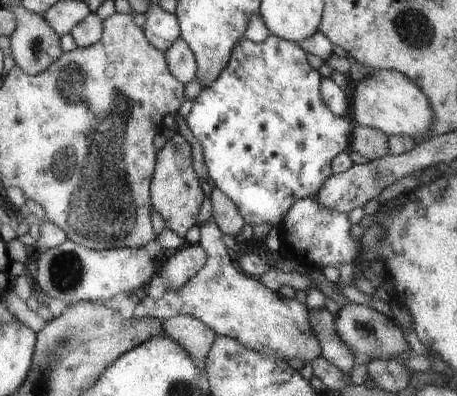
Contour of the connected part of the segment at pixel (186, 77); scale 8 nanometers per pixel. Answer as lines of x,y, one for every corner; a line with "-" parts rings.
181,36
175,38
173,44
170,44
163,54
165,54
166,70
169,70
181,84
186,85
195,79
195,57

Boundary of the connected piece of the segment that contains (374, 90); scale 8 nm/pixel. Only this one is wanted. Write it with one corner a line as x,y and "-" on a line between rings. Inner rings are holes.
367,69
367,76
350,84
350,117
355,124
381,130
386,136
423,136
431,126
431,105
423,91
404,74
387,69

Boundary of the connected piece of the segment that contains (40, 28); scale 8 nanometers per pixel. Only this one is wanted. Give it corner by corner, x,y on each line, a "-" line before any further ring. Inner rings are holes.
21,5
8,9
17,21
15,30
7,36
15,64
30,75
45,70
62,53
60,35
42,15
33,14

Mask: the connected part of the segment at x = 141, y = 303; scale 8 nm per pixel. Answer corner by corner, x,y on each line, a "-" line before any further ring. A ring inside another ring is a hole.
209,216
200,225
198,245
205,250
207,258
197,274
183,286
165,290
157,299
138,294
133,317
153,317
161,321
177,315
192,316
209,326
216,335
237,340
241,346
255,350
265,358
272,353
284,361
299,358
307,363
319,357
321,349
309,326
309,311
305,304
301,305
295,297
285,298
278,291
270,291
259,279
236,270
222,237
221,230

